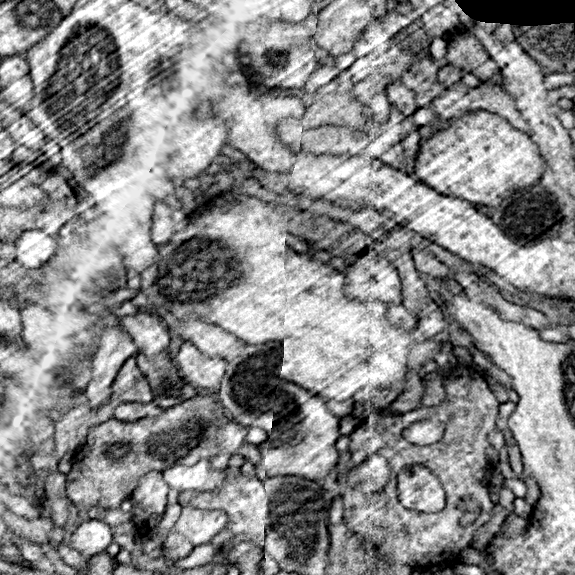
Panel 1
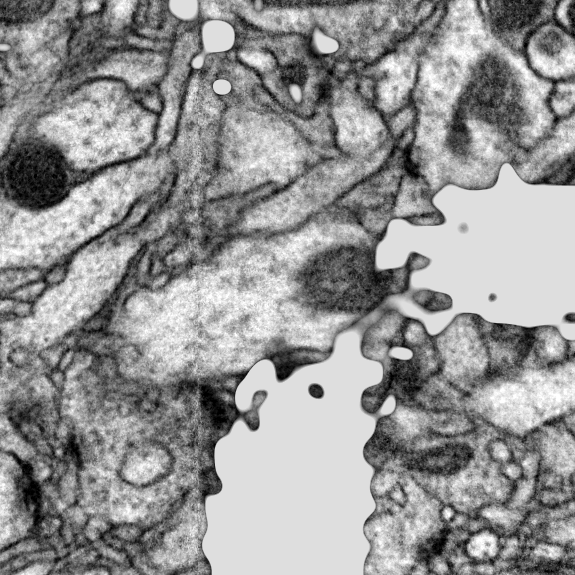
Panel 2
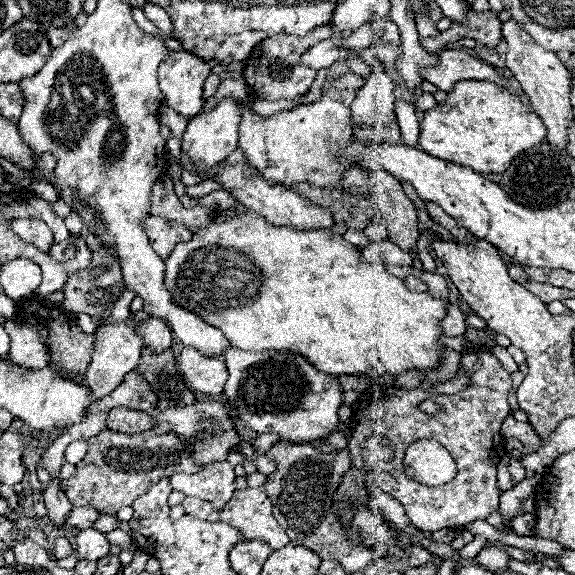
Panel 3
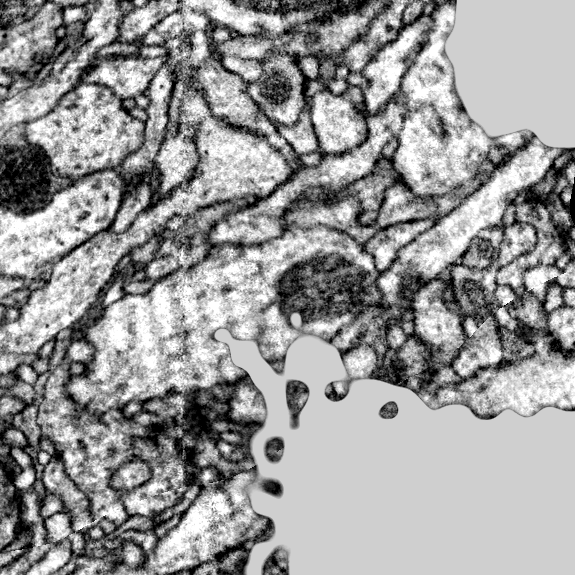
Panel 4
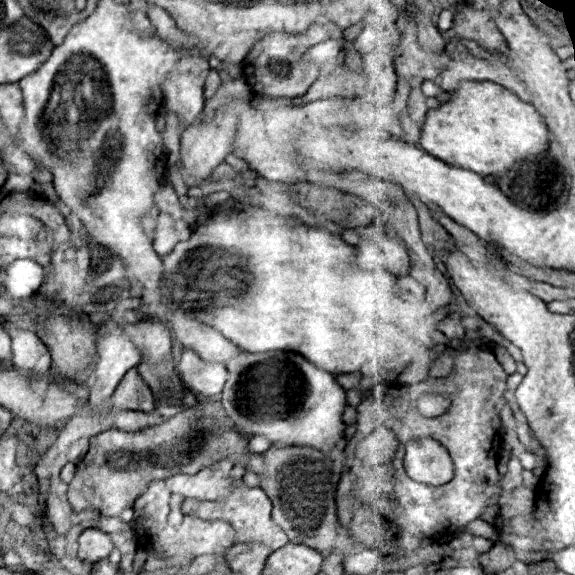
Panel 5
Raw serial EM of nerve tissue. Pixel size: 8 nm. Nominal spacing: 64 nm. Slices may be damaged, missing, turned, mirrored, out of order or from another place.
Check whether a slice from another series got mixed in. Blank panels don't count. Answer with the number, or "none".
none

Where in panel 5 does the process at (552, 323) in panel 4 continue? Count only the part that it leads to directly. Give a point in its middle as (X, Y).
(29, 354)

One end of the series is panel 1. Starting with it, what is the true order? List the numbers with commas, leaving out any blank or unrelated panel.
1, 5, 3, 2, 4

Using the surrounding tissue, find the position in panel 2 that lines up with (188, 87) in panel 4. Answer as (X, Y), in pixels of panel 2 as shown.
(203, 80)

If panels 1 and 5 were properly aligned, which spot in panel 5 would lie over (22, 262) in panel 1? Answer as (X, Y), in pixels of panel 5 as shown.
(14, 290)

